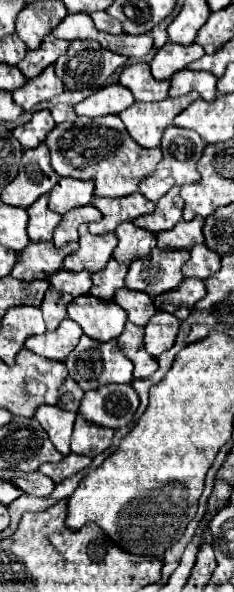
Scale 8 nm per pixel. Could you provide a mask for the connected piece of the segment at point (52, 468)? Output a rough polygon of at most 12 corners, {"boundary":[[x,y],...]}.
{"boundary":[[69,454],[57,464],[43,464],[39,472],[55,484],[91,464],[89,456]]}

